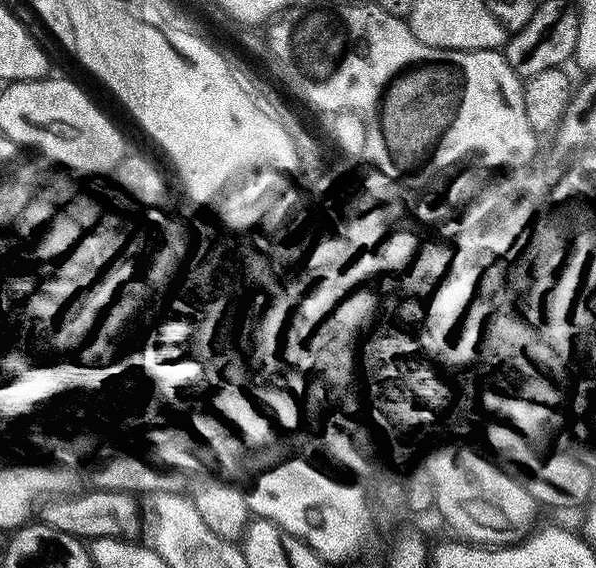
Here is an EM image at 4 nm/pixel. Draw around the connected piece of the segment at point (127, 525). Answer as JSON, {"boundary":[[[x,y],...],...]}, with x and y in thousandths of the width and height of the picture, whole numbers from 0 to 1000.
{"boundary":[[[156,861],[148,868],[148,871],[131,871],[126,879],[117,879],[119,875],[79,877],[67,893],[69,919],[81,923],[87,931],[101,931],[139,952],[200,945],[218,952],[227,947],[225,940],[230,935],[240,933],[242,907],[235,898],[235,886],[230,886],[233,880],[223,870]]]}

